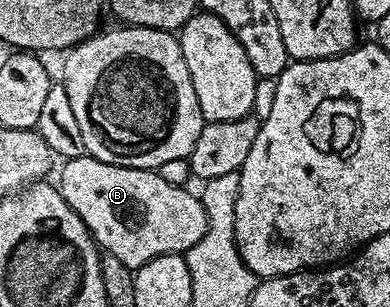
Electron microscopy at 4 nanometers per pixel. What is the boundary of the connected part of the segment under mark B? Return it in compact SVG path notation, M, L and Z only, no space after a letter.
M90 156L81 158L69 158L62 163L63 171L59 174L59 182L57 181L57 189L62 198L69 204L69 208L73 208L73 212L77 212L77 216L81 216L81 220L87 225L87 231L90 232L92 238L95 239L100 251L113 253L122 264L130 268L138 268L149 264L149 260L153 260L157 256L165 256L166 254L186 255L189 248L193 248L193 244L197 244L197 240L201 240L201 236L205 236L205 228L207 227L207 217L205 216L205 208L203 207L203 199L198 193L190 194L187 186L178 186L177 184L169 184L165 180L161 180L158 172L153 170L138 170L137 168L125 168L124 166L114 166L113 164L105 164L101 160Z

